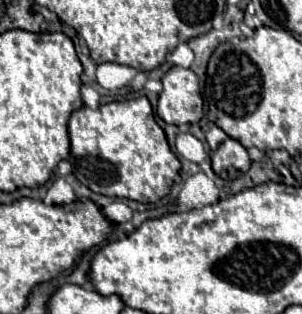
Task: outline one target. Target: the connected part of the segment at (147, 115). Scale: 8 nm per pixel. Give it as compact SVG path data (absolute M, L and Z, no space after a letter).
M137 98L131 102L109 102L91 110L83 106L69 118L69 138L73 174L89 190L115 198L137 202L157 202L167 196L175 176L181 170L177 156L169 150L165 132L153 118L149 100Z

